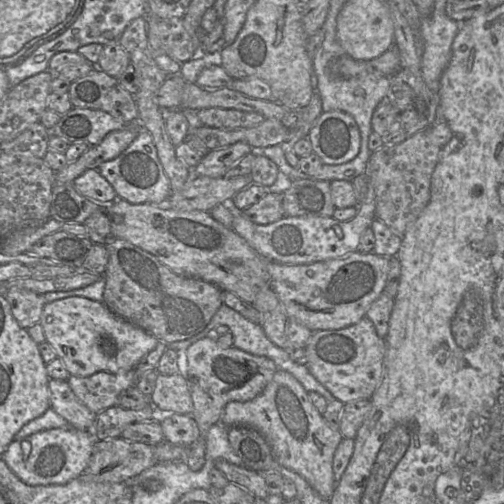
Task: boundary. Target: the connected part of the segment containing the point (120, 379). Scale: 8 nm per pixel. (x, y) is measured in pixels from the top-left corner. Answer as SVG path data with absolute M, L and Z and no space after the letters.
M129 369L115 373L97 372L87 377L71 375L66 382L87 408L99 413L117 406L120 395L134 387L134 372L134 369Z

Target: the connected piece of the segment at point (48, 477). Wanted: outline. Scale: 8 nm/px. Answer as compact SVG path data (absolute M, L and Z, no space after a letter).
M72 426L43 430L13 440L1 456L13 473L29 485L66 484L83 475L88 466L95 438Z

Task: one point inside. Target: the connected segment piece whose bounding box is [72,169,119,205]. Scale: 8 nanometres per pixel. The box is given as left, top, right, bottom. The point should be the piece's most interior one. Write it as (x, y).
(91, 184)

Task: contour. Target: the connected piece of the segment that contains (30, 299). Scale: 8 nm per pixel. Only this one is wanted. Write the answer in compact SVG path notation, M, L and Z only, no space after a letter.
M12 287L4 292L5 299L21 327L29 328L39 323L44 304L41 295L22 288Z

